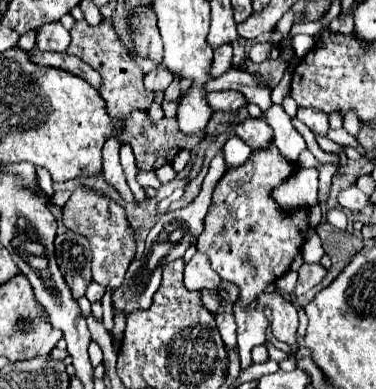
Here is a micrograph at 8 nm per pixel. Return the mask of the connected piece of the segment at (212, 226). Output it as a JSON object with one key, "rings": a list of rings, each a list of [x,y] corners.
{"rings":[[[276,145],[268,147],[268,151],[254,151],[252,159],[238,167],[228,171],[216,185],[214,193],[212,193],[212,205],[208,209],[208,215],[204,219],[204,231],[198,237],[198,251],[206,253],[210,257],[212,269],[222,277],[222,281],[234,283],[240,293],[238,293],[238,301],[234,301],[234,317],[238,323],[238,353],[240,353],[240,363],[242,369],[248,369],[252,365],[250,359],[250,351],[254,345],[262,345],[266,341],[266,327],[268,327],[268,319],[262,311],[250,309],[248,305],[260,295],[260,291],[270,285],[272,281],[276,281],[280,275],[284,275],[294,259],[294,255],[302,249],[302,237],[300,233],[308,229],[308,209],[306,207],[298,207],[298,209],[280,209],[272,199],[270,199],[270,189],[280,185],[282,181],[286,181],[292,173],[296,171],[296,165],[290,163],[288,159],[284,159]]]}

